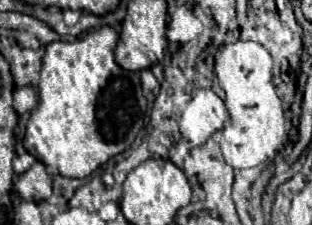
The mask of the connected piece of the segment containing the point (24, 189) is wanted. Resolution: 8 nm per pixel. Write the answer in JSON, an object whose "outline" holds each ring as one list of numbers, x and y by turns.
{"outline":[[36,161,26,173,16,181,16,191,24,201,46,201,52,195,52,177,46,173,44,163]]}

